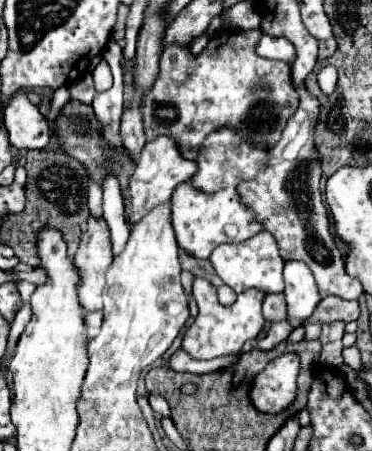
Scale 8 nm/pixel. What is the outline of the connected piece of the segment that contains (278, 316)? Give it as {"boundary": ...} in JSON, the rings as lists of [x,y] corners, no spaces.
{"boundary":[[[272,293],[264,299],[264,317],[270,323],[278,323],[278,321],[286,319],[286,307],[284,307],[282,293]]]}

